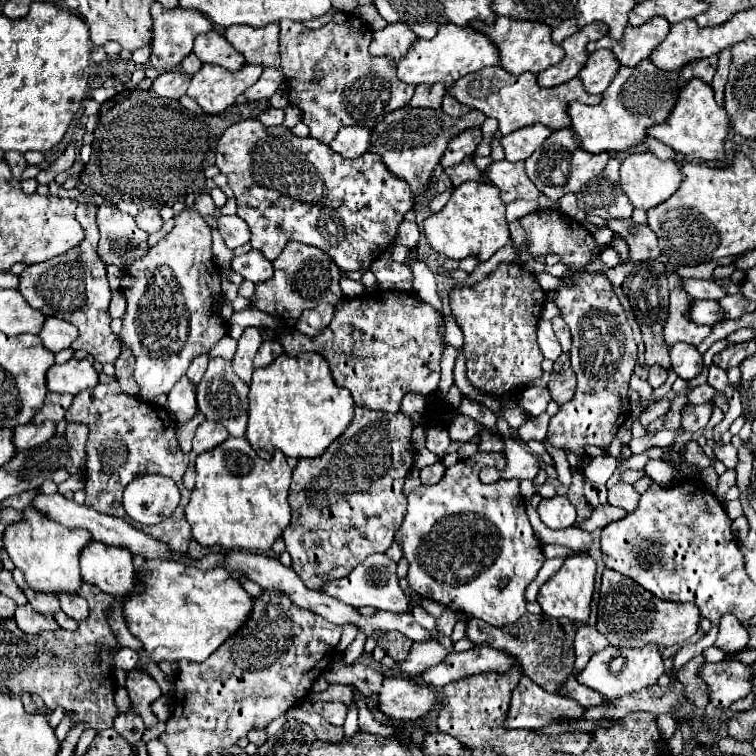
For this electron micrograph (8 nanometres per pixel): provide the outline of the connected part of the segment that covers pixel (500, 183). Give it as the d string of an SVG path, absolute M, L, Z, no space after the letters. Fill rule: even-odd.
M497 161L487 167L487 177L495 187L501 191L503 203L511 203L517 199L537 199L539 189L535 183L527 177L523 163L509 163L509 161Z

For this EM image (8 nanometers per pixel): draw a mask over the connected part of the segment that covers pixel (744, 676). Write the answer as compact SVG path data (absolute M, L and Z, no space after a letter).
M741 661L705 663L699 667L697 675L707 685L711 705L717 709L727 709L731 703L751 691L749 665L743 665Z

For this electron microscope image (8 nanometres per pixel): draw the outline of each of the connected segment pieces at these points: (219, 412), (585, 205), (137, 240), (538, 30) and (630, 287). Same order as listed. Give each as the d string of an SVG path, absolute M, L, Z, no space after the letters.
M215 357L209 361L209 367L197 385L197 405L199 411L205 415L207 421L223 425L231 437L243 437L247 429L247 413L249 413L249 401L247 401L249 385L245 385L231 367L231 361Z
M609 159L605 173L601 173L601 177L593 177L587 189L577 193L577 203L581 209L587 209L587 215L603 219L631 217L633 207L619 187L619 163L619 159Z
M101 205L97 211L97 225L101 231L97 253L107 265L125 269L147 253L147 233L137 227L129 213L121 213L111 205Z
M497 17L497 21L493 25L485 25L483 21L471 21L469 23L473 29L485 33L489 39L493 39L497 43L499 49L499 57L501 57L501 67L507 69L509 73L541 73L551 65L557 65L563 57L565 51L561 45L551 41L551 27L545 23L537 23L537 21L521 21L521 19L511 19L511 17Z
M641 261L641 263L619 263L615 267L611 267L605 273L611 281L613 287L621 287L623 293L629 297L635 319L641 327L643 333L643 341L645 341L645 363L651 365L661 365L663 369L671 367L671 359L669 359L669 351L665 347L663 341L663 325L667 319L667 305L669 305L669 289L667 289L667 271L663 261Z

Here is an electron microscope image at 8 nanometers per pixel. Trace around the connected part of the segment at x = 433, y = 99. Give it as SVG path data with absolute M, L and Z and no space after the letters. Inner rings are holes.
M437 83L437 85L417 85L415 87L415 95L409 103L409 107L431 107L431 109L439 109L441 107L441 99L447 93L445 83Z

